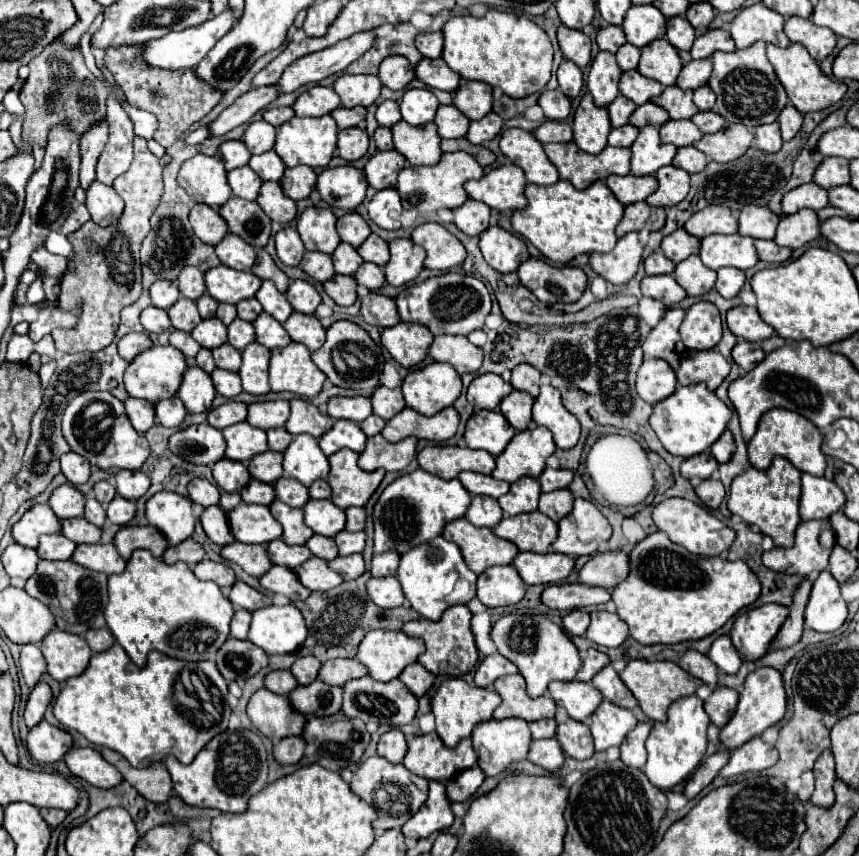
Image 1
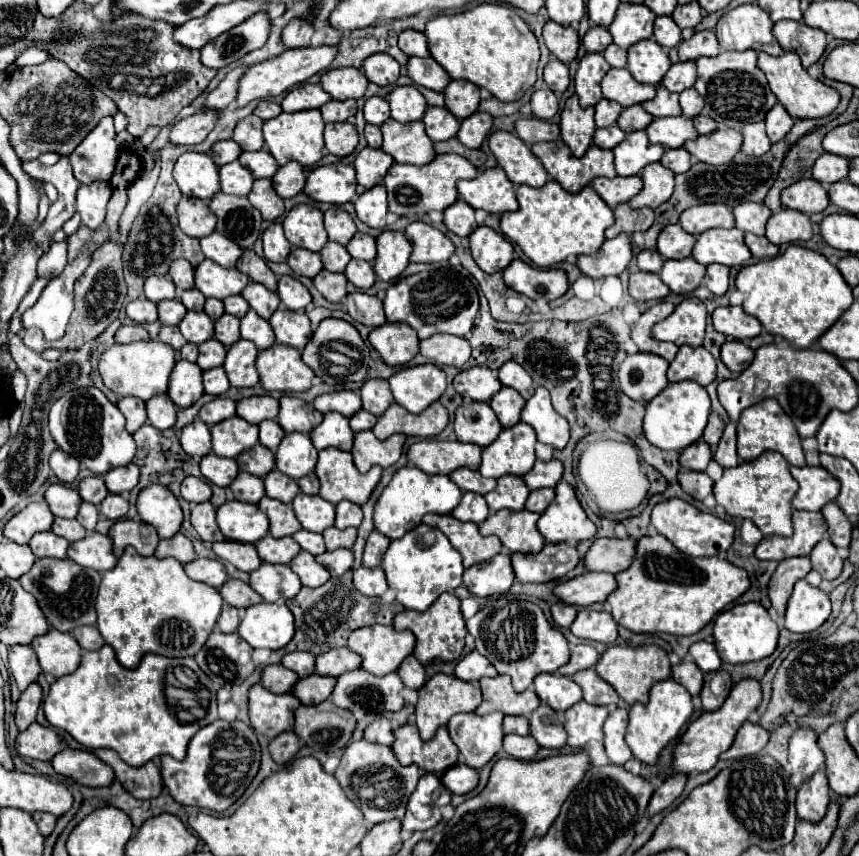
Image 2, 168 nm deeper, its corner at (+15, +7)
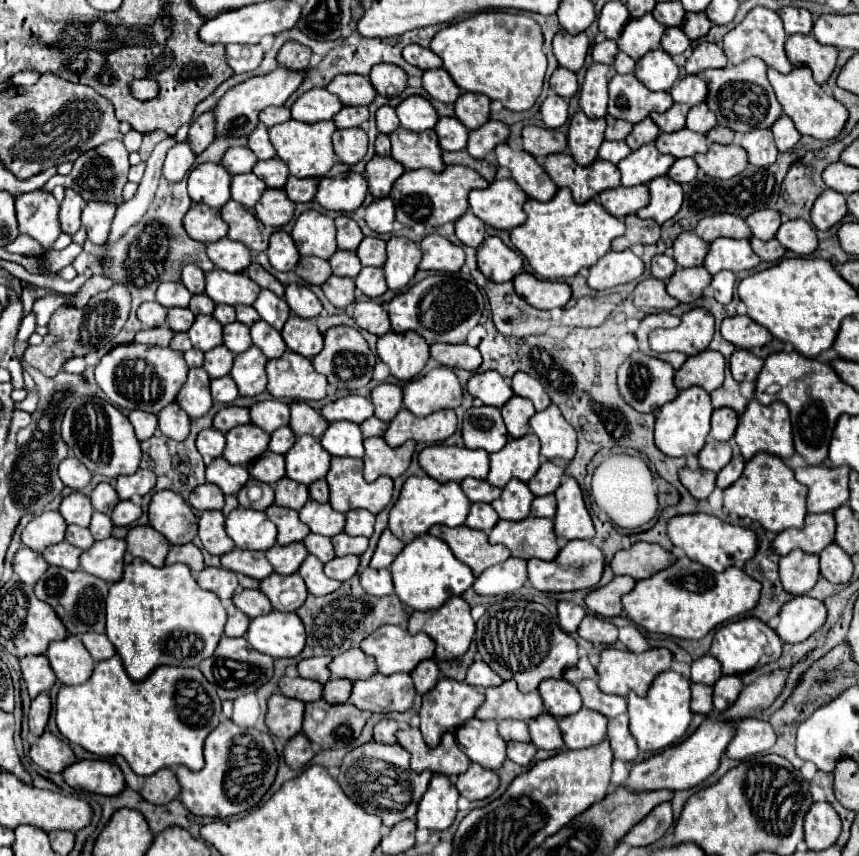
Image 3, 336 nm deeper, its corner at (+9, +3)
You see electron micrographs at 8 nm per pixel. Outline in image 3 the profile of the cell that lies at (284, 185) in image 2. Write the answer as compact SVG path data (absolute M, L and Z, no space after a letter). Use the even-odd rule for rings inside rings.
M290 177L284 189L286 189L290 201L294 201L294 203L308 203L316 195L316 187L318 187L318 181L316 179Z

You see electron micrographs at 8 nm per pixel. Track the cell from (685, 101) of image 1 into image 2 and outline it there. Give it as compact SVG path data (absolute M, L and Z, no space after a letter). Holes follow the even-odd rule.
M662 85L656 87L656 97L650 101L644 101L642 107L652 113L654 117L668 117L668 115L682 115L682 109L678 105L678 93L672 93L664 89Z

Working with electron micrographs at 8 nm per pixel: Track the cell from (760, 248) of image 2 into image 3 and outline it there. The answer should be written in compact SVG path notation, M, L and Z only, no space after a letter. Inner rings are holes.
M752 239L750 245L752 245L754 253L756 253L760 259L764 259L764 261L772 261L772 263L778 261L778 259L782 259L784 253L786 253L786 249L778 243L778 239L770 239L770 241Z

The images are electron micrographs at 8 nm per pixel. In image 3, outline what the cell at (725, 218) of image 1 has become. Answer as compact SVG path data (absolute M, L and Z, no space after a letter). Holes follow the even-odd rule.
M730 213L704 217L696 227L696 235L702 237L704 241L708 241L708 243L712 243L718 237L752 239L752 233L750 233L750 227L746 225L746 221L742 217L730 215Z

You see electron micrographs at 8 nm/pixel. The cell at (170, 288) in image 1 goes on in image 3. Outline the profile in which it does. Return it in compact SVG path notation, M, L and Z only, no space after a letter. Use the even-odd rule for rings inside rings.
M176 281L176 283L162 283L158 287L158 291L156 291L158 303L164 305L166 309L170 309L170 307L188 307L190 297L192 297L192 293L180 281Z

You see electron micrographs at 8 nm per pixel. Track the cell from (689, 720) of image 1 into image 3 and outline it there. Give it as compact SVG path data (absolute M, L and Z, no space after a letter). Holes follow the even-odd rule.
M662 671L650 685L644 697L636 693L628 693L628 715L630 715L630 731L638 741L642 751L662 751L674 745L684 737L690 721L690 681L676 671Z

